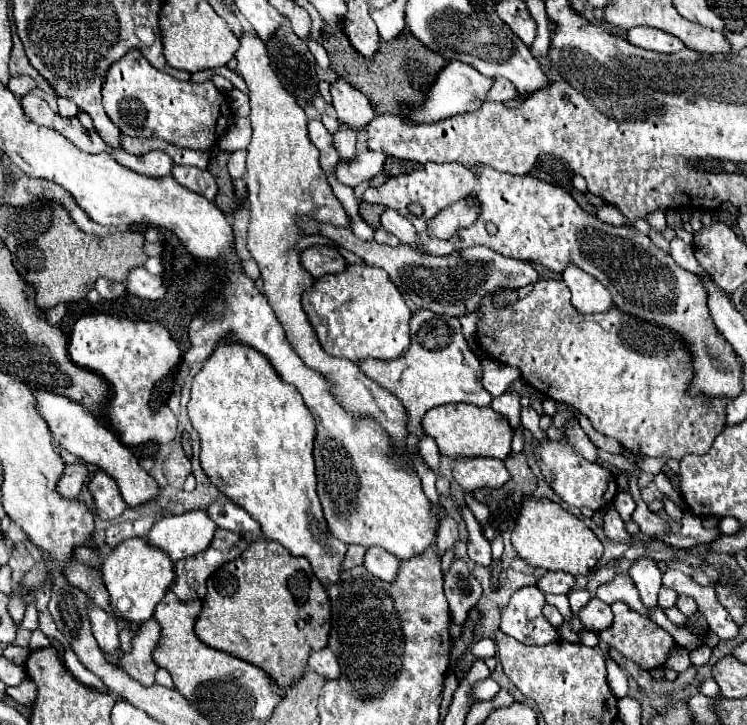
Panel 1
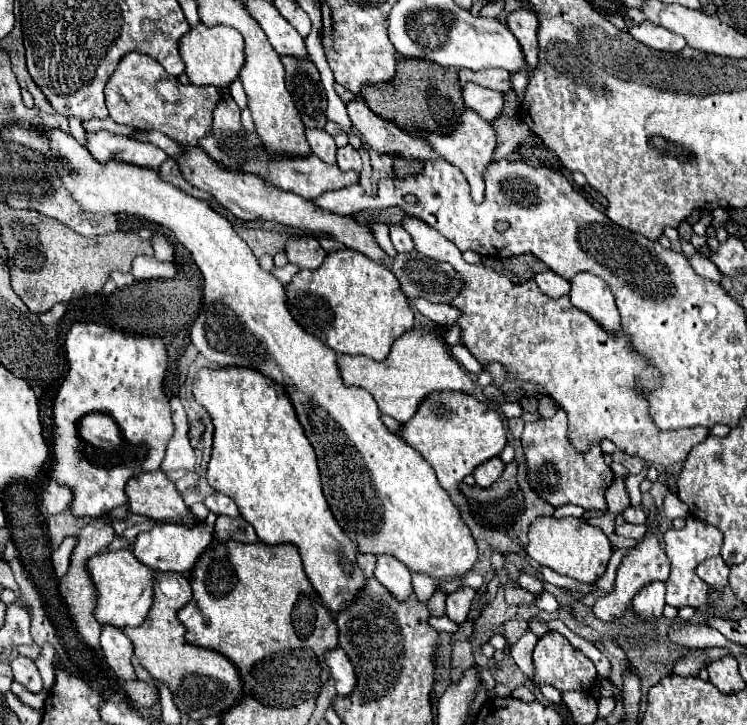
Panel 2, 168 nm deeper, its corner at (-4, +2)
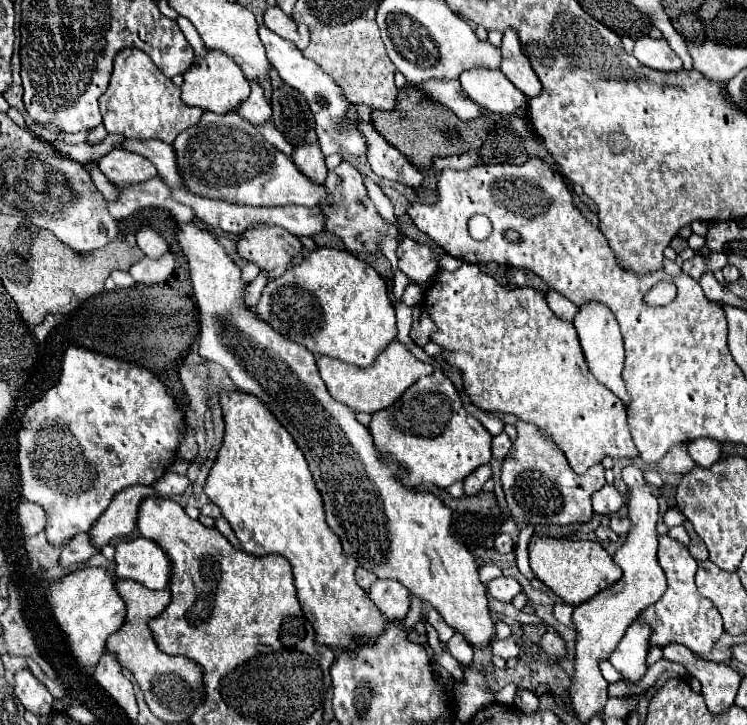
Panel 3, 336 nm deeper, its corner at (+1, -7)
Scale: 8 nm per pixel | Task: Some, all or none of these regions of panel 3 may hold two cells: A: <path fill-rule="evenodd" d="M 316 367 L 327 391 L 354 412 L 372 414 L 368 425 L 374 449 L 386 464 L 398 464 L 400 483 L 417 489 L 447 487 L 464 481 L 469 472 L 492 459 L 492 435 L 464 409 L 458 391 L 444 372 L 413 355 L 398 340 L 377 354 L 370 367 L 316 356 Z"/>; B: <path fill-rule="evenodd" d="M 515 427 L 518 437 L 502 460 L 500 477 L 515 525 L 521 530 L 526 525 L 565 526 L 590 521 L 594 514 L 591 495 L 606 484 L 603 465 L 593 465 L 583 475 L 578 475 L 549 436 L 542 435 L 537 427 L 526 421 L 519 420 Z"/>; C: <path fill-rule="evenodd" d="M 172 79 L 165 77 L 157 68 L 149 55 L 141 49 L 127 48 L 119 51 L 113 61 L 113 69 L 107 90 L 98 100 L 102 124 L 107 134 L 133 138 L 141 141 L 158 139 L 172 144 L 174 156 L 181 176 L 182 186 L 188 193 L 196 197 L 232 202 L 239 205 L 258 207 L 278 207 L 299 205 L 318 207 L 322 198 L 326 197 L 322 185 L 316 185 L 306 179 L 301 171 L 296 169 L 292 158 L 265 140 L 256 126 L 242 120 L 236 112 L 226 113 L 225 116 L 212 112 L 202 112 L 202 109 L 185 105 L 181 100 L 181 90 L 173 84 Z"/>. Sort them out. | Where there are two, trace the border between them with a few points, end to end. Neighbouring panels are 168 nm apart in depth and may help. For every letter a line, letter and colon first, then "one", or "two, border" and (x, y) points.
A: two, border (432, 373), (421, 376), (393, 402), (371, 413)
B: one
C: two, border (203, 112), (199, 120), (194, 125), (180, 132), (172, 140), (172, 143)

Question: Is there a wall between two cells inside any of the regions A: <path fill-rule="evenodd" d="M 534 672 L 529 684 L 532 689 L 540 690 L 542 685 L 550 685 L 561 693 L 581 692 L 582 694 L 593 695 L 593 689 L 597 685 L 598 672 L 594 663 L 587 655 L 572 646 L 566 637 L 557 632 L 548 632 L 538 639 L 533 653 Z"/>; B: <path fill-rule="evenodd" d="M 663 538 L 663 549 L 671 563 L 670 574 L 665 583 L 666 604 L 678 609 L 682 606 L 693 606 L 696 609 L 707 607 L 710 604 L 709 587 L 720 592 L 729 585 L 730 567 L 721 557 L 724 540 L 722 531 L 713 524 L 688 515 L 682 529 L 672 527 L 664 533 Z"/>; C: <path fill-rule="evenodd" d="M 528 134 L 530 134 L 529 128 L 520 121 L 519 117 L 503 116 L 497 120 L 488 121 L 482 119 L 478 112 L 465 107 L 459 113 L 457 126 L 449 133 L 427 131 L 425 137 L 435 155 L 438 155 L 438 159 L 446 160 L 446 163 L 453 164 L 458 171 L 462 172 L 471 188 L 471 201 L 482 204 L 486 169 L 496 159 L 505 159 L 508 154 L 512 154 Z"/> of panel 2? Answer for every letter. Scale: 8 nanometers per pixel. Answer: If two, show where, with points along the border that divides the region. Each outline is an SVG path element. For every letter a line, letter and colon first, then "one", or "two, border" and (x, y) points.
A: one
B: two, border (720, 556), (717, 555), (705, 559), (695, 568), (695, 573), (709, 586)
C: two, border (491, 121), (490, 123), (496, 133), (496, 158)

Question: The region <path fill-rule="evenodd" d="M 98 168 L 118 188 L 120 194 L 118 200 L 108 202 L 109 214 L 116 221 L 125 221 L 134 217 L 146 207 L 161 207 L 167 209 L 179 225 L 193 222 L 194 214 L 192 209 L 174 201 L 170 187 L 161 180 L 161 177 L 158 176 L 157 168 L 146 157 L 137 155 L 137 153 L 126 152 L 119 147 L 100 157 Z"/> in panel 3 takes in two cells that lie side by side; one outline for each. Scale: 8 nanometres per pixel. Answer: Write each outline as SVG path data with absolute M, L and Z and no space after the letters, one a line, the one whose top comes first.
M120 147L100 157L98 168L117 187L143 183L158 176L157 168L149 159Z
M156 176L143 183L118 186L120 194L116 202L108 202L108 211L116 221L125 221L143 210L143 208L161 207L167 209L178 224L193 222L192 209L177 204L171 196L170 187Z

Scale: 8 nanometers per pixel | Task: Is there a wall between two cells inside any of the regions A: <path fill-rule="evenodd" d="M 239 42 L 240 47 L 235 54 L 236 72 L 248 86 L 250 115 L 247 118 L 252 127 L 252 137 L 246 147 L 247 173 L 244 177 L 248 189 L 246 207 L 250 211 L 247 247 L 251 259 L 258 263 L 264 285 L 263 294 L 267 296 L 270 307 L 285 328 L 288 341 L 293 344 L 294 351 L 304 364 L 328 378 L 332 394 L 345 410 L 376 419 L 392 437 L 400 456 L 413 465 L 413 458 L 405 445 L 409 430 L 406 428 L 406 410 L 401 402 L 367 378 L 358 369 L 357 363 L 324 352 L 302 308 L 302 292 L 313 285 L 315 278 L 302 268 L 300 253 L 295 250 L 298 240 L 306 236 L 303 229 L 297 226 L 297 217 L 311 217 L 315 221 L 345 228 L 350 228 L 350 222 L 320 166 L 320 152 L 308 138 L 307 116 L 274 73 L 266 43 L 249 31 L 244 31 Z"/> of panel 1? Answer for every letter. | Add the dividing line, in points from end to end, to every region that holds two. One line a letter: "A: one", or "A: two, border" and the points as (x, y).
A: one

